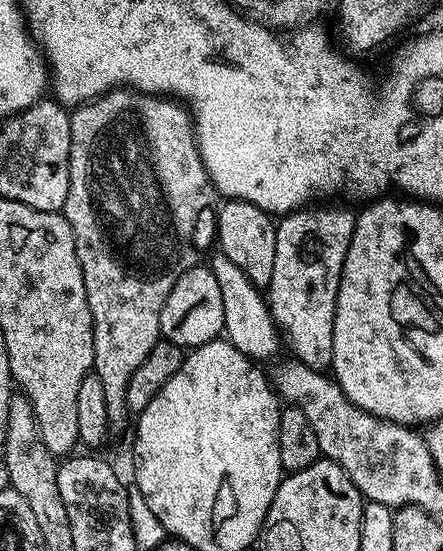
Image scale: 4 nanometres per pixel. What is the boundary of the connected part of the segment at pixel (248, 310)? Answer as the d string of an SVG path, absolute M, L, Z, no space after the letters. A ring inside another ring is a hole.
M215 253L210 261L210 269L214 272L218 286L222 291L223 333L232 346L248 358L263 362L272 357L282 346L282 338L278 334L276 320L269 312L267 301L259 287L253 285L240 268L222 253Z

